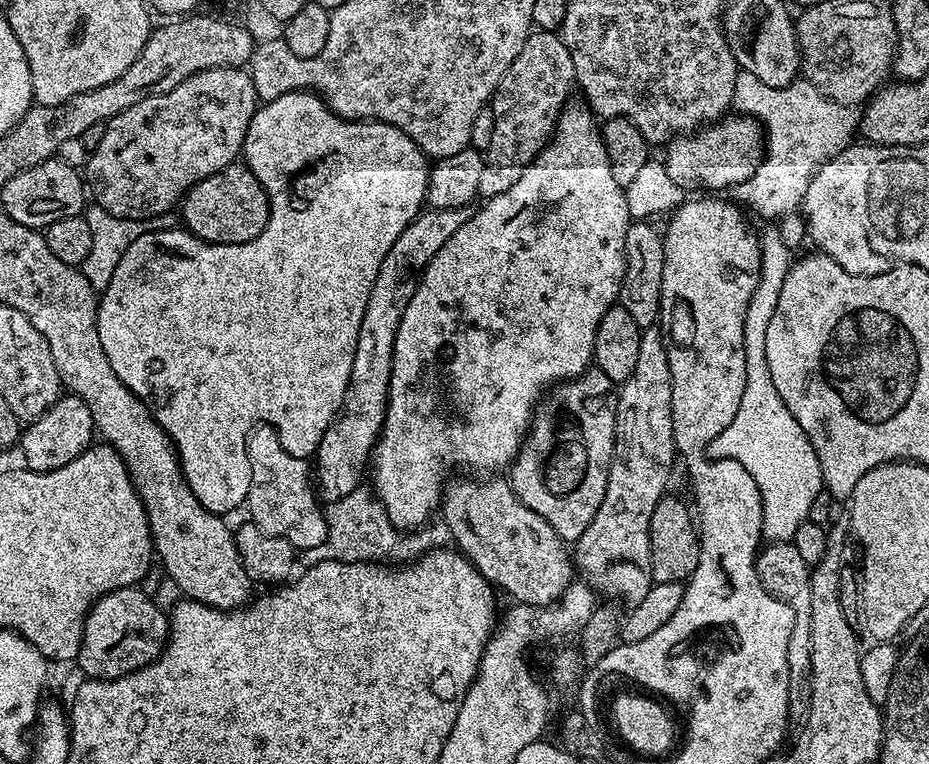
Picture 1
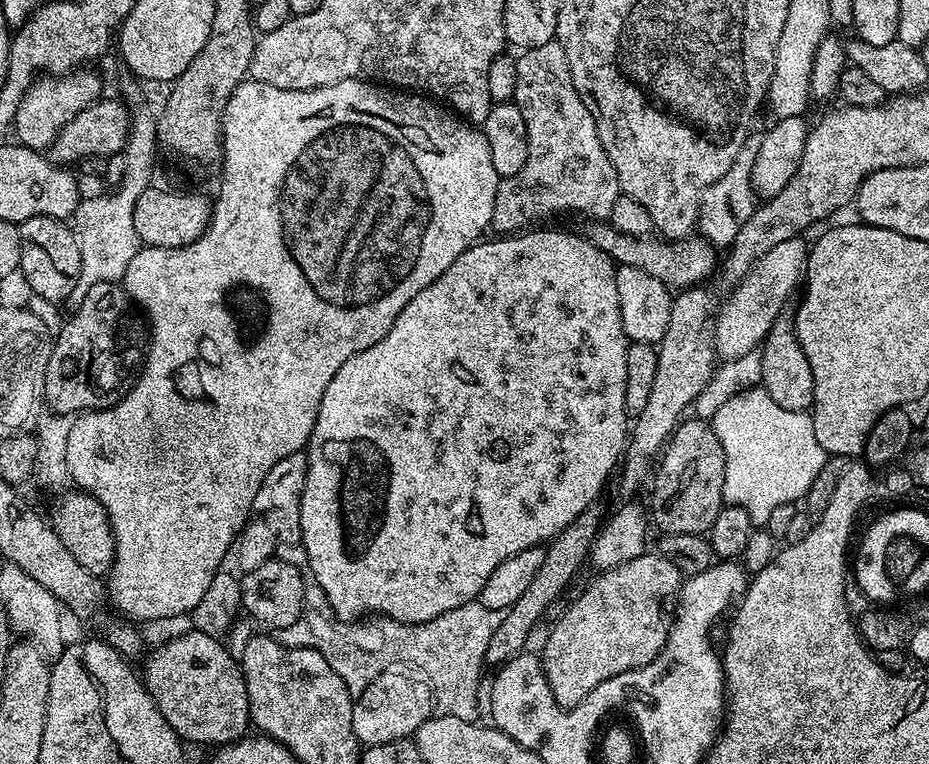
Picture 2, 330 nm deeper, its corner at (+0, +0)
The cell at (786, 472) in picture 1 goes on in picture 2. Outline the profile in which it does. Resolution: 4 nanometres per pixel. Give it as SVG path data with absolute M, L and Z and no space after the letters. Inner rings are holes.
M760 386L740 392L730 402L725 402L718 414L710 421L714 434L718 434L718 442L722 442L722 450L726 458L726 474L724 475L724 502L733 504L746 514L750 514L753 525L767 525L770 514L783 504L796 504L803 501L810 490L811 483L819 470L828 460L828 453L818 446L818 438L814 438L814 422L807 411L795 412L782 410Z

